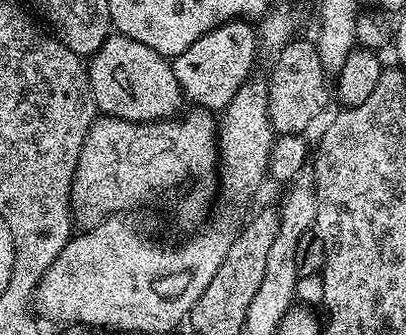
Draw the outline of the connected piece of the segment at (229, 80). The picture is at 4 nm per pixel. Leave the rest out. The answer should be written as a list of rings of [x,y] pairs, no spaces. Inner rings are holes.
[[[247,19],[225,23],[201,35],[201,39],[193,43],[193,47],[185,47],[185,51],[181,51],[181,55],[171,61],[177,83],[183,88],[184,98],[192,106],[208,111],[222,111],[252,76],[251,64],[255,61],[257,29],[251,25],[254,24]]]

